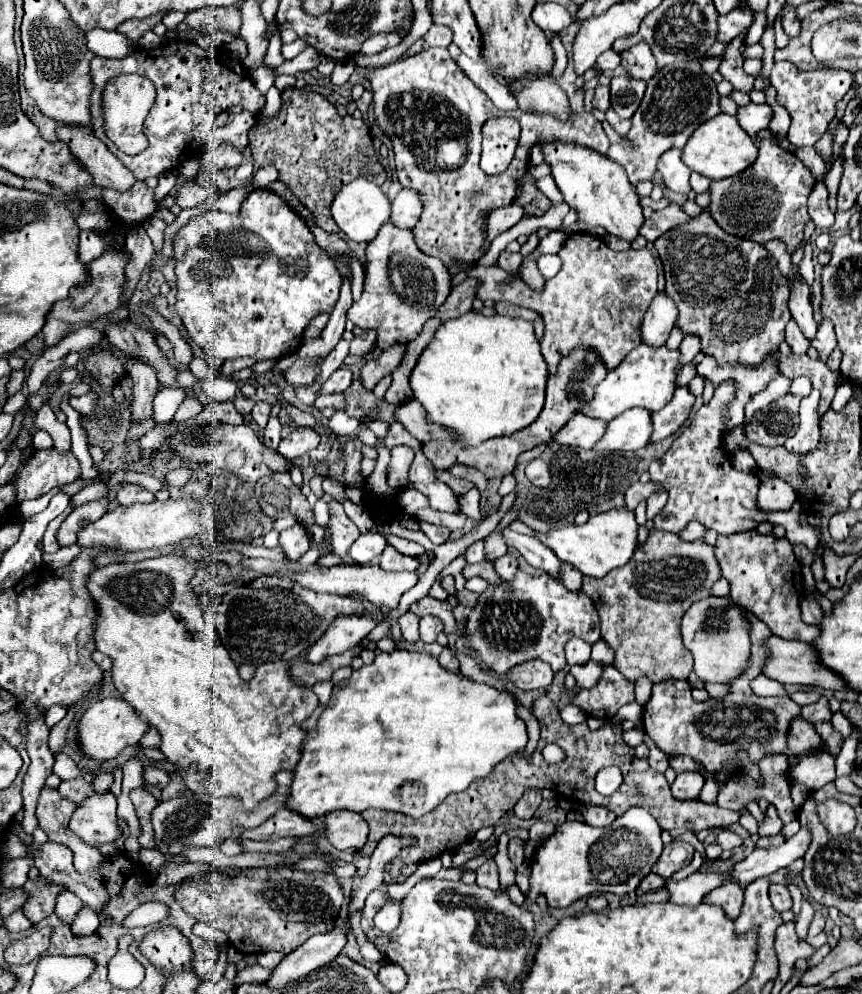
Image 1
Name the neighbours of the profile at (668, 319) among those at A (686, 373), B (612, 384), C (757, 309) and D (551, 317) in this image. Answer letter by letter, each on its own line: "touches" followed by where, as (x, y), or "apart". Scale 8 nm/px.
A: apart
B: touches (652, 346)
C: touches (674, 305)
D: touches (644, 316)

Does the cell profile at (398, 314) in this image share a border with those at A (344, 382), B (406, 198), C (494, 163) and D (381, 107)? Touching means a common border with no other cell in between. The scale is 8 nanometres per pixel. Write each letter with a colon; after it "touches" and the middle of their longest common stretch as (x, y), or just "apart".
A: apart
B: touches (398, 226)
C: apart
D: touches (426, 253)

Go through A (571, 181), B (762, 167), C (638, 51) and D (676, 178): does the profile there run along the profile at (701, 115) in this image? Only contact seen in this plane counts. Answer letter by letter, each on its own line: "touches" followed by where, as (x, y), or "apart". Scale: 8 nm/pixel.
A: touches (623, 169)
B: apart
C: touches (653, 75)
D: touches (663, 153)

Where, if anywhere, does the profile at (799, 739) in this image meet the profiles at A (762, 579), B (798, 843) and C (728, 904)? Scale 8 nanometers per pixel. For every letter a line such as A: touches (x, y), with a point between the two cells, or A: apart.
A: apart
B: apart
C: apart

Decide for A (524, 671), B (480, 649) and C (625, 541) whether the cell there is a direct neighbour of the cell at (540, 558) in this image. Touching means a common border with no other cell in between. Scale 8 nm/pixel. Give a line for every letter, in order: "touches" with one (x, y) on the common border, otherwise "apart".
A: apart
B: touches (550, 575)
C: touches (538, 541)

